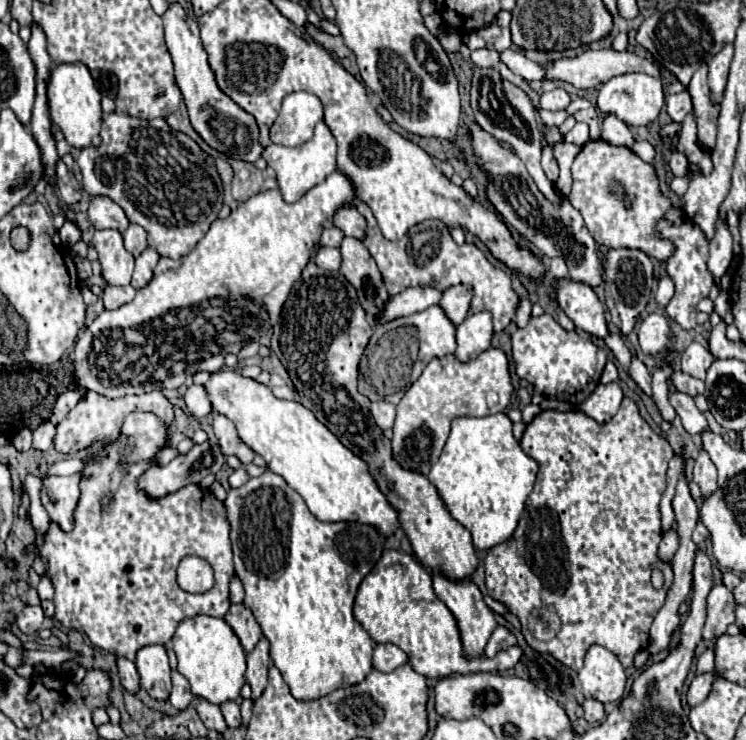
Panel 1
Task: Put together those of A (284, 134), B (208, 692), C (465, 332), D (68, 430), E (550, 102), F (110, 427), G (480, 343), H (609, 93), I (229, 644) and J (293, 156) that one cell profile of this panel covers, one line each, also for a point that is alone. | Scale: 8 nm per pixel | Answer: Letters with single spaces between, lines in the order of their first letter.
A
B I
C G
D F
E
H
J

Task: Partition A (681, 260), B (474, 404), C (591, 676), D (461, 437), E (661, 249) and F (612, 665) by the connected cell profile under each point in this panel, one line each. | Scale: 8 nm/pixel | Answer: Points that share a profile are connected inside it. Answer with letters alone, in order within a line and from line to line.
A
B
C F
D
E

